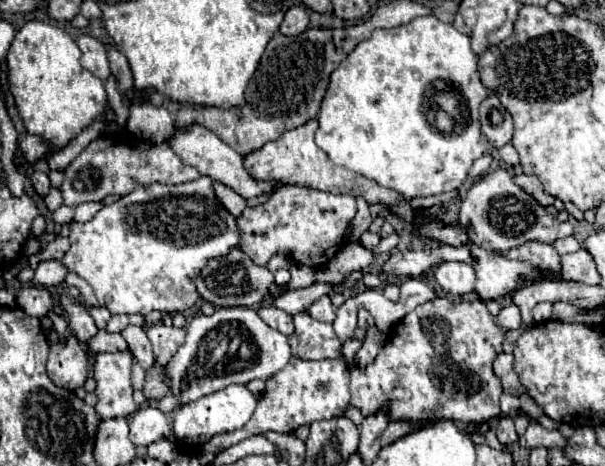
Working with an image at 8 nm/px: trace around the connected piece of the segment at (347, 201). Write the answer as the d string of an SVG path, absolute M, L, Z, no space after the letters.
M282 185L266 203L246 207L236 219L240 233L240 249L256 265L268 265L270 257L286 255L300 265L324 269L328 261L348 241L346 231L354 215L356 199L352 195L334 195L308 187Z

